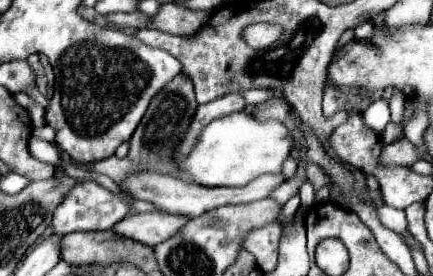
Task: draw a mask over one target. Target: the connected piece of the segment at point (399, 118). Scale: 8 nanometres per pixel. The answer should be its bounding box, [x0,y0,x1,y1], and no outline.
[390,91,406,125]

